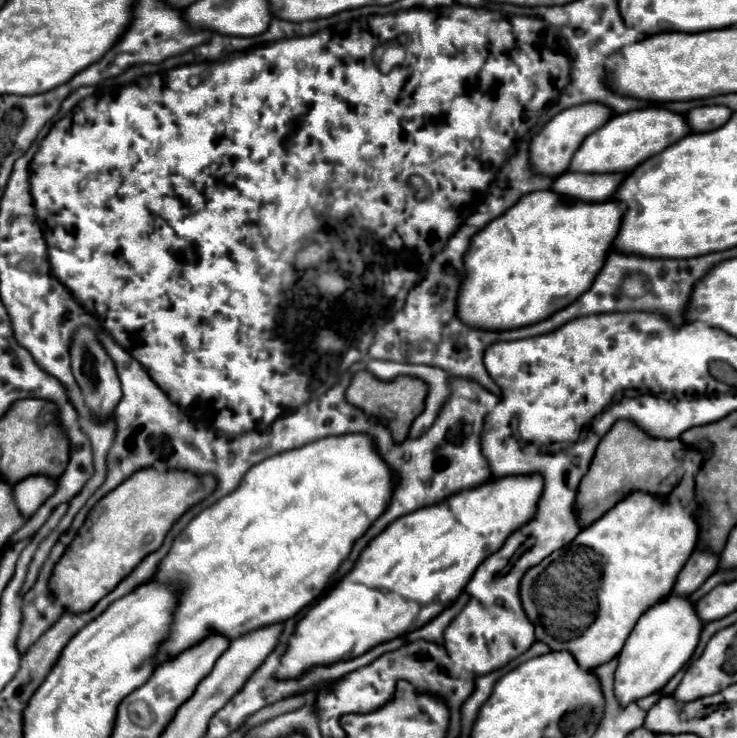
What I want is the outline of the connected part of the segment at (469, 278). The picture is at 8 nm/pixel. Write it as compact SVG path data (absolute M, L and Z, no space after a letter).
M550 189L532 191L532 193L524 195L512 209L508 209L496 221L486 225L480 233L476 233L476 237L472 237L468 257L464 257L464 289L460 289L460 317L464 317L464 321L472 321L472 325L484 325L484 329L514 329L514 327L526 327L526 325L534 325L542 319L548 319L556 311L574 303L580 297L580 293L584 293L584 289L588 289L588 285L592 285L594 277L602 269L606 255L612 249L612 243L620 229L622 213L624 213L624 207L618 201L600 201L600 203L598 201L576 201L576 199L566 199L562 195L558 197Z

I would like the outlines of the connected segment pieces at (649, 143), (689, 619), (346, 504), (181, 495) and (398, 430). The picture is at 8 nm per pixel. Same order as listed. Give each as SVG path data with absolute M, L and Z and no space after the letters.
M646 107L628 113L614 115L602 129L588 135L582 147L576 151L570 163L570 171L580 173L626 173L648 157L662 153L668 145L674 145L690 133L690 125L684 115L668 111L664 107Z
M668 595L652 605L640 617L620 653L620 665L616 669L616 697L620 697L620 703L628 705L628 701L660 691L694 655L702 629L704 623L698 617L696 603L688 595Z
M348 433L348 435L338 435L338 437L324 437L320 441L312 441L308 445L298 447L298 449L278 453L278 455L274 455L270 459L264 459L262 463L254 465L252 469L248 469L248 473L244 475L244 479L242 479L242 483L238 485L236 491L232 491L230 495L226 495L220 501L216 501L214 505L210 505L208 509L198 513L188 523L184 533L180 533L180 537L176 537L176 541L172 543L172 549L170 549L168 557L164 557L164 563L160 563L160 567L154 575L154 579L158 579L158 581L176 583L176 585L182 587L182 597L180 597L180 605L178 605L176 615L174 615L172 633L170 633L170 639L162 645L162 649L158 653L158 663L164 663L164 661L176 657L180 651L196 645L200 639L206 637L206 633L224 633L230 639L236 639L236 637L240 637L248 631L254 631L258 627L264 627L264 625L270 625L270 623L276 623L276 621L286 621L286 619L294 617L300 609L310 605L316 597L320 597L326 591L326 587L330 585L332 575L340 569L344 559L350 555L352 545L356 543L356 539L360 539L360 535L364 535L366 529L386 511L386 507L392 499L392 491L394 491L392 469L380 457L378 447L374 445L374 441L368 433Z
M146 467L136 471L128 481L102 497L92 513L88 513L76 541L54 569L50 587L54 597L60 597L72 613L88 611L108 591L112 591L140 561L160 549L172 525L196 503L206 499L218 481L214 475L196 475L182 469Z
M358 371L350 381L346 399L352 405L366 411L368 415L372 415L374 419L378 419L380 423L384 423L392 431L394 441L402 443L408 437L412 421L424 411L426 393L428 393L428 387L418 377L396 377L394 381L382 381L382 379L376 379L370 371Z

